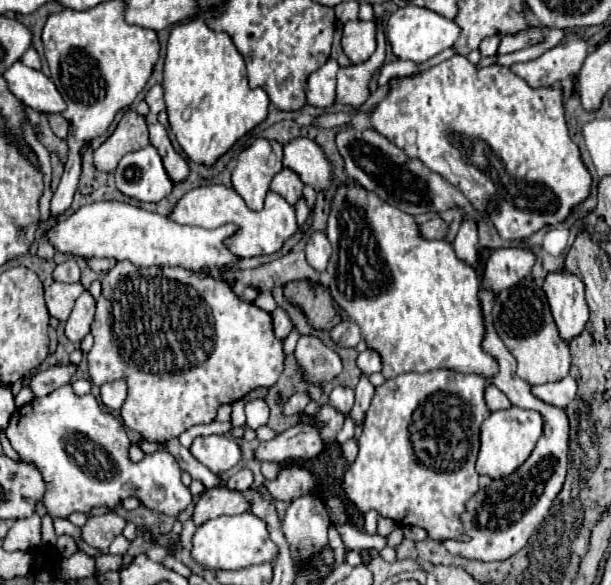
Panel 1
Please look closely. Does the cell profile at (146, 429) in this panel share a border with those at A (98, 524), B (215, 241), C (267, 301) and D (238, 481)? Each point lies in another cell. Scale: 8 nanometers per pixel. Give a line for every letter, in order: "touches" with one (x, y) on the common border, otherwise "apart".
A: apart
B: touches (163, 265)
C: touches (261, 308)
D: apart

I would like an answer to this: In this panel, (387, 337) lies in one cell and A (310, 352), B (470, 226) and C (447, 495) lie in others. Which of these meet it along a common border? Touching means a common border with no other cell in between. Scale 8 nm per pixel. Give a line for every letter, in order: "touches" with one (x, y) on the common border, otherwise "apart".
A: apart
B: touches (457, 256)
C: touches (441, 368)

